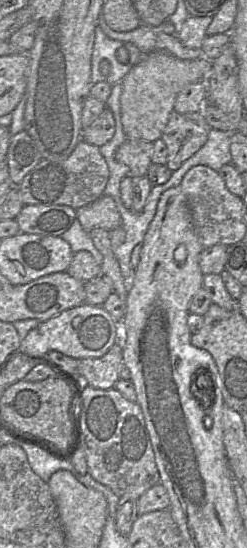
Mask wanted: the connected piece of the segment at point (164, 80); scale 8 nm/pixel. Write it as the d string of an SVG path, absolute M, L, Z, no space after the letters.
M153 51L144 57L121 81L121 122L127 138L154 142L160 139L168 123L179 92L190 83L205 81L211 61L206 57L179 59L165 51Z

